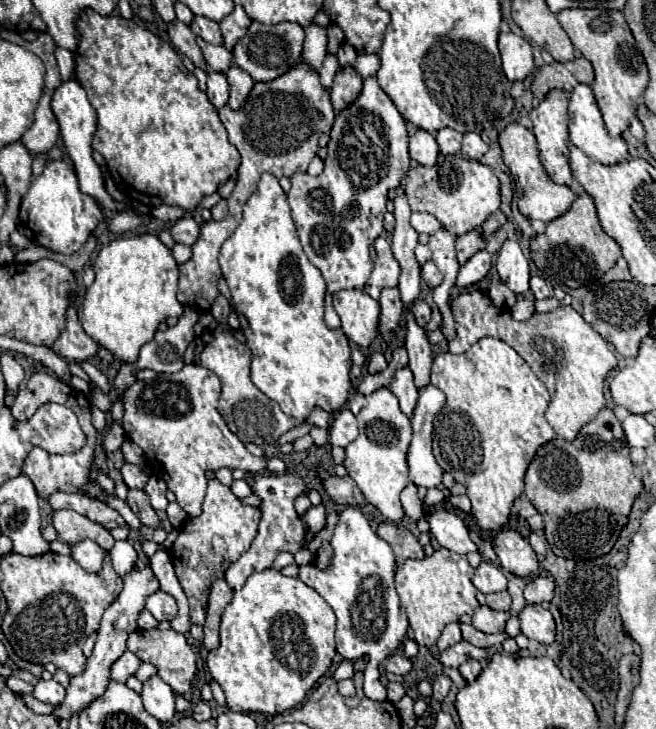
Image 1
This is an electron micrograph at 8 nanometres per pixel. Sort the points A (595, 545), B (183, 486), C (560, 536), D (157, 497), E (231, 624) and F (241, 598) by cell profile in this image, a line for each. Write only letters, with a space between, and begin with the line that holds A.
A C
B
D
E F

